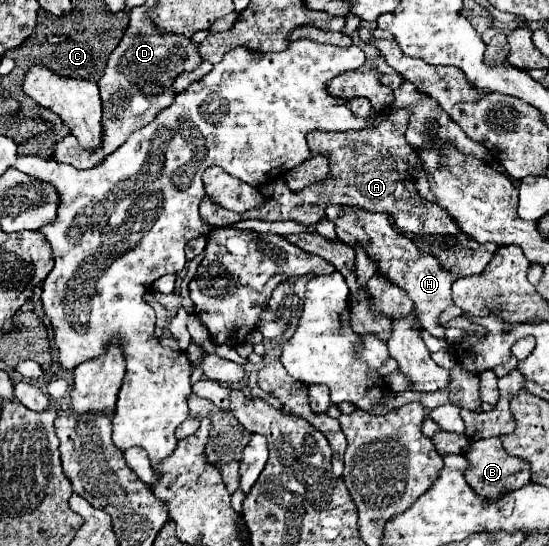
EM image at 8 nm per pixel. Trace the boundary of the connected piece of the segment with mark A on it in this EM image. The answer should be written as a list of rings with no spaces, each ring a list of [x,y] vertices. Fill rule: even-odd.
[[[382,109],[382,117],[378,125],[364,127],[360,131],[346,133],[310,133],[308,145],[312,153],[324,153],[330,159],[330,179],[312,183],[302,191],[290,191],[284,181],[276,181],[274,193],[266,197],[264,205],[258,209],[250,209],[246,213],[234,213],[230,209],[222,209],[212,197],[204,197],[200,203],[202,219],[212,227],[228,227],[242,219],[260,219],[260,221],[300,221],[304,225],[312,225],[324,219],[324,209],[332,203],[342,203],[366,211],[388,213],[394,217],[394,223],[400,231],[430,237],[430,235],[456,235],[458,223],[450,217],[450,213],[430,201],[420,197],[416,185],[418,175],[422,175],[422,161],[414,147],[410,147],[404,139],[408,127],[406,111]]]

